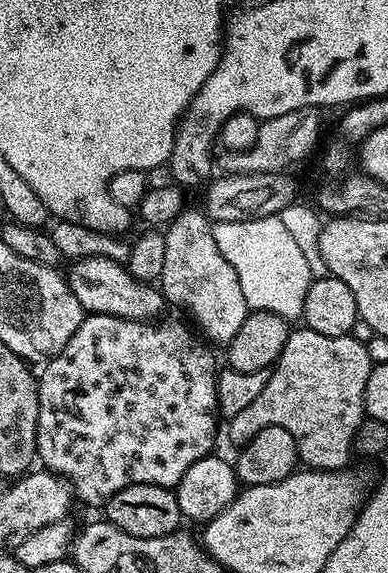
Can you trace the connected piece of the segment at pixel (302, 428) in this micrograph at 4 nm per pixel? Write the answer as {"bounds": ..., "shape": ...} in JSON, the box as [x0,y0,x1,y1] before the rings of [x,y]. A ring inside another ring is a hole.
{"bounds":[229,329,371,469],"shape":[[[291,329],[264,392],[229,419],[231,440],[241,448],[260,428],[284,428],[295,441],[299,459],[309,469],[347,469],[354,437],[366,412],[364,384],[368,384],[371,365],[366,344],[350,334],[320,336],[315,330]]]}

